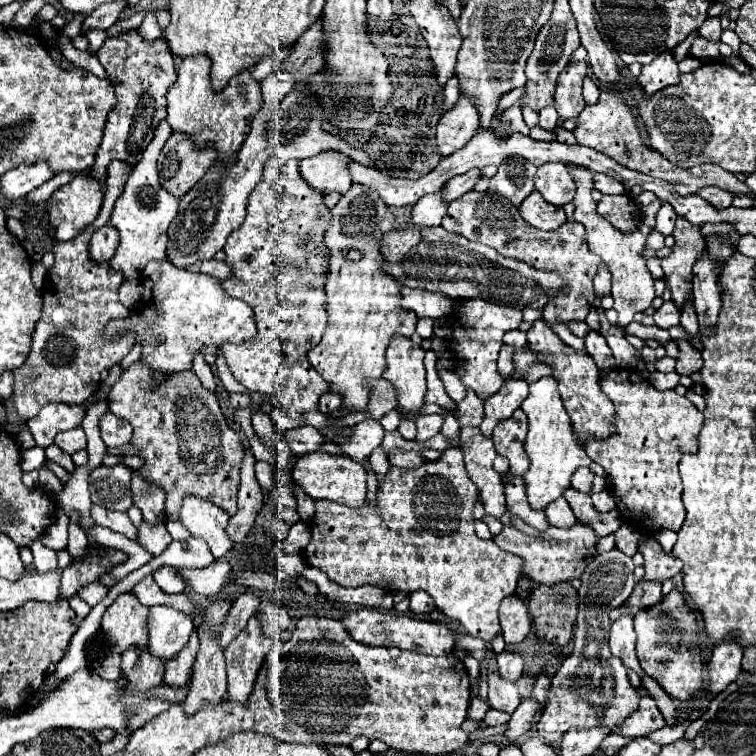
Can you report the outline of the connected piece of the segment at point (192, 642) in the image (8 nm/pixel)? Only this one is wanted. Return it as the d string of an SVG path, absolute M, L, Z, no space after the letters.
M193 628L193 636L189 638L189 644L185 644L185 648L181 648L181 652L175 656L175 660L165 664L163 682L167 686L185 686L189 682L191 666L193 666L193 660L197 656L197 648L199 648L199 636Z

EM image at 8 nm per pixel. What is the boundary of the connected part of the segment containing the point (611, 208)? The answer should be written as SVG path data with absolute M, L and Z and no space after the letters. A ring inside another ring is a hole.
M627 194L621 196L603 196L597 202L597 212L617 230L631 232L641 224L641 208Z

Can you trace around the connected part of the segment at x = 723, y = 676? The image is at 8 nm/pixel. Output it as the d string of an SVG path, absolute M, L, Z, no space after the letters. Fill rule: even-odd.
M725 638L713 648L707 676L707 692L711 696L723 692L731 682L735 682L737 674L741 672L741 658L743 646L733 638Z

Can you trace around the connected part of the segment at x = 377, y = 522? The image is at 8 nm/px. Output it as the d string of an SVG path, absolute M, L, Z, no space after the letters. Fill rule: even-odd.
M447 448L441 452L439 460L433 460L433 462L425 462L421 464L421 468L415 468L415 470L405 470L405 468L397 468L397 466L391 466L389 472L385 474L385 478L379 478L379 484L377 484L377 504L363 504L361 508L349 508L349 506L341 506L337 502L329 502L329 500L317 500L315 502L315 516L311 520L311 542L307 544L307 548L303 550L303 558L309 566L313 568L319 568L323 570L329 580L333 580L335 584L339 586L365 586L365 584L371 584L371 586L379 586L387 592L415 592L415 590L425 590L433 596L437 608L449 618L449 620L455 620L455 622L461 622L463 628L467 630L467 634L471 636L477 636L485 642L489 642L497 632L499 632L499 604L505 596L513 594L515 588L517 588L517 580L521 576L521 568L523 568L523 560L521 556L513 556L511 552L505 552L501 550L493 540L481 540L477 538L475 534L475 528L473 528L473 506L477 502L477 486L469 480L469 474L465 472L465 460L461 456L461 448Z

